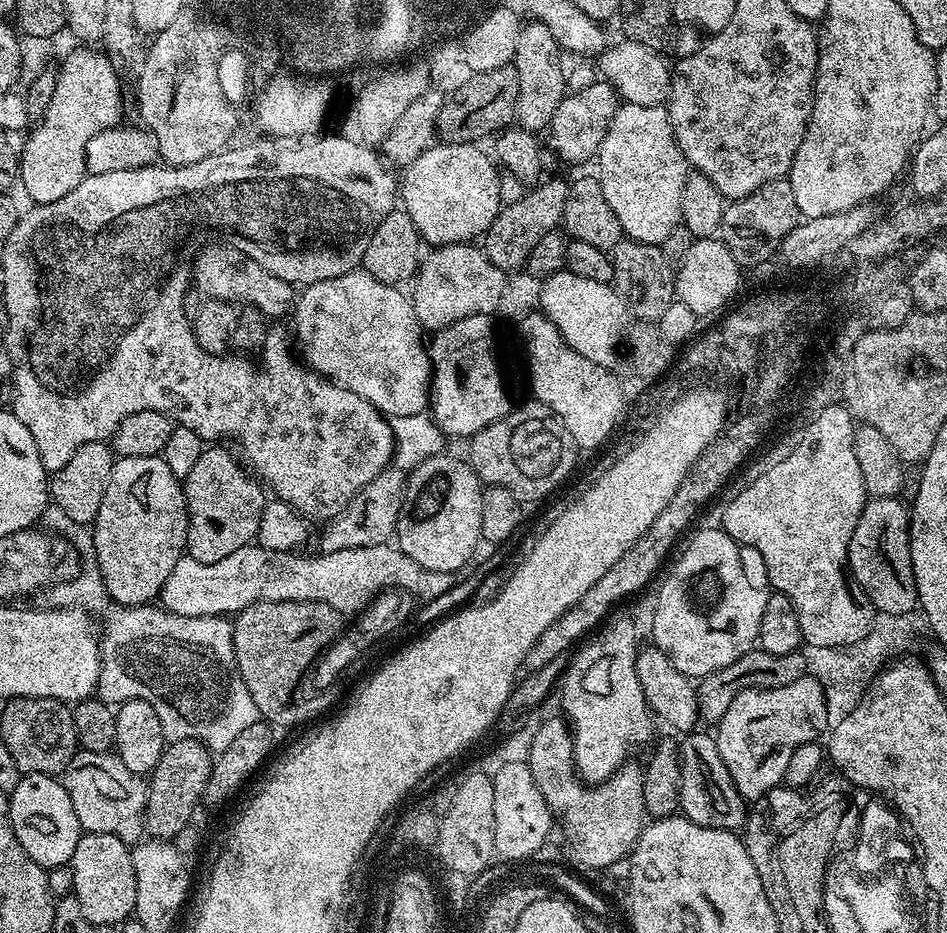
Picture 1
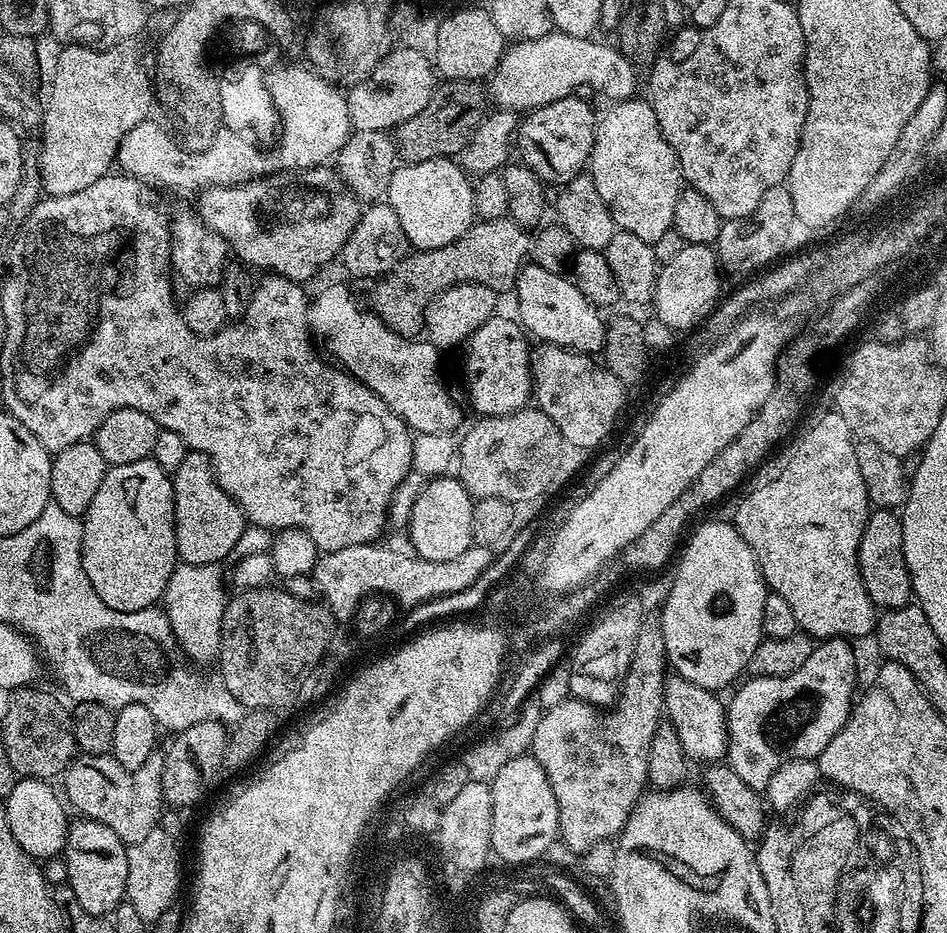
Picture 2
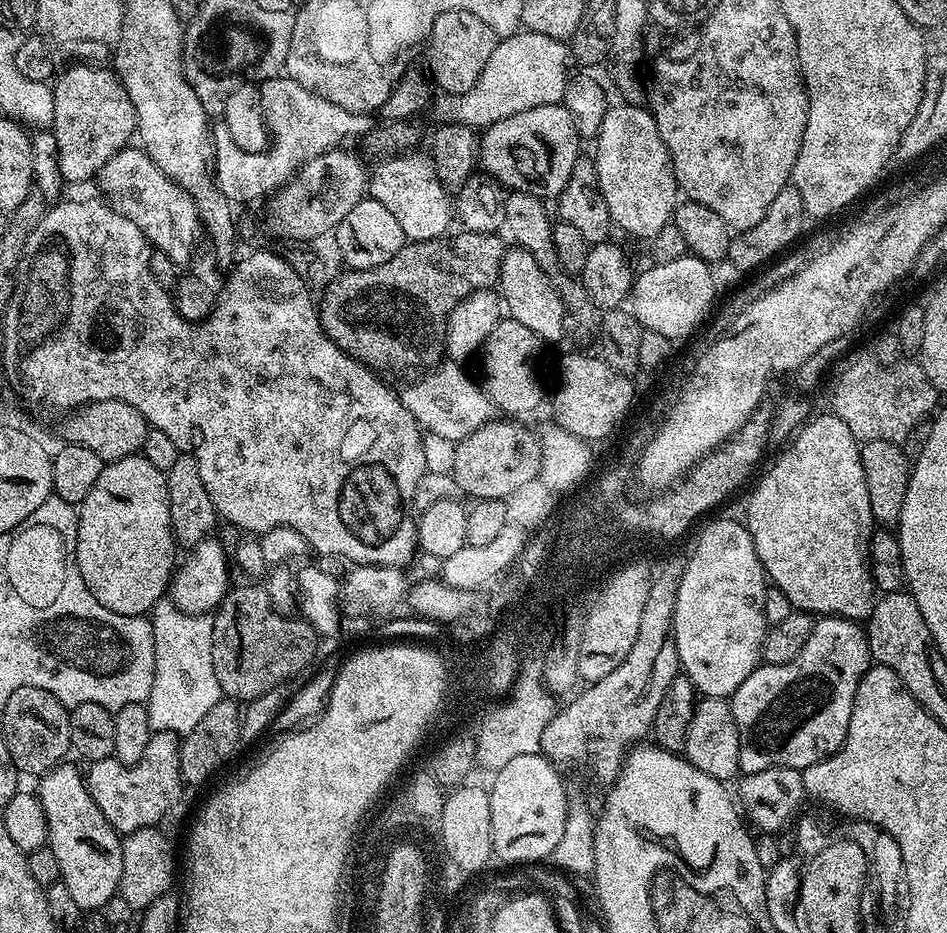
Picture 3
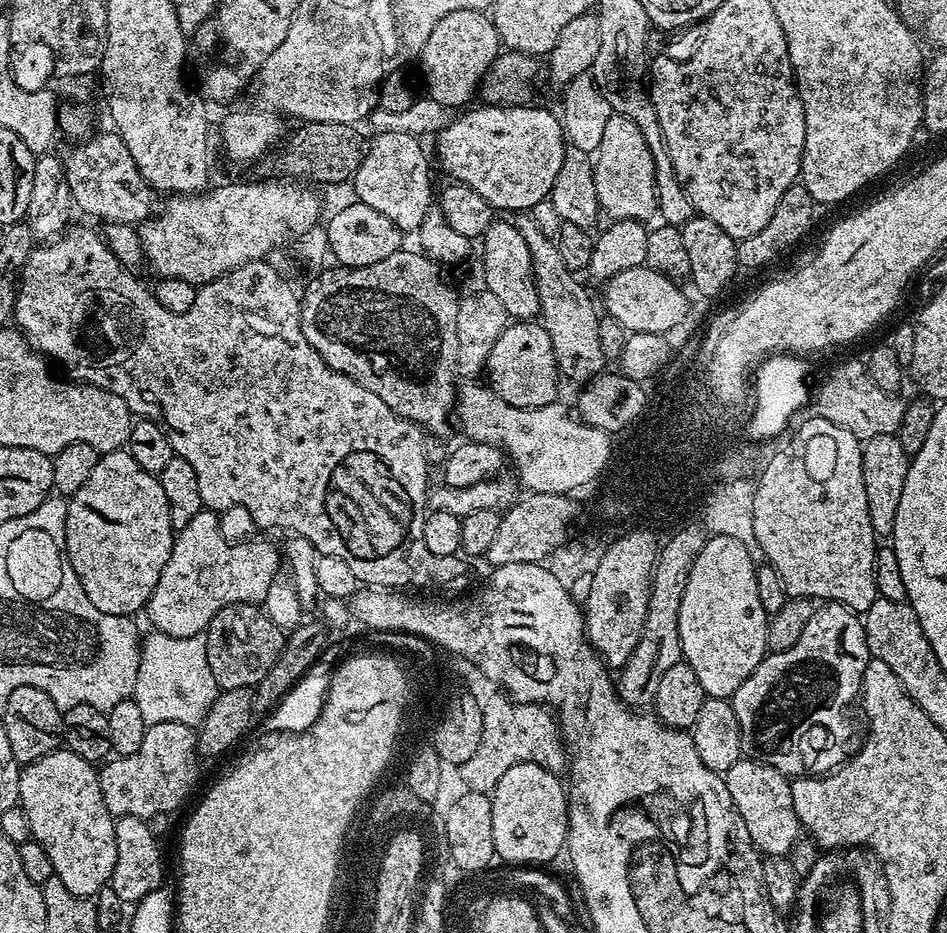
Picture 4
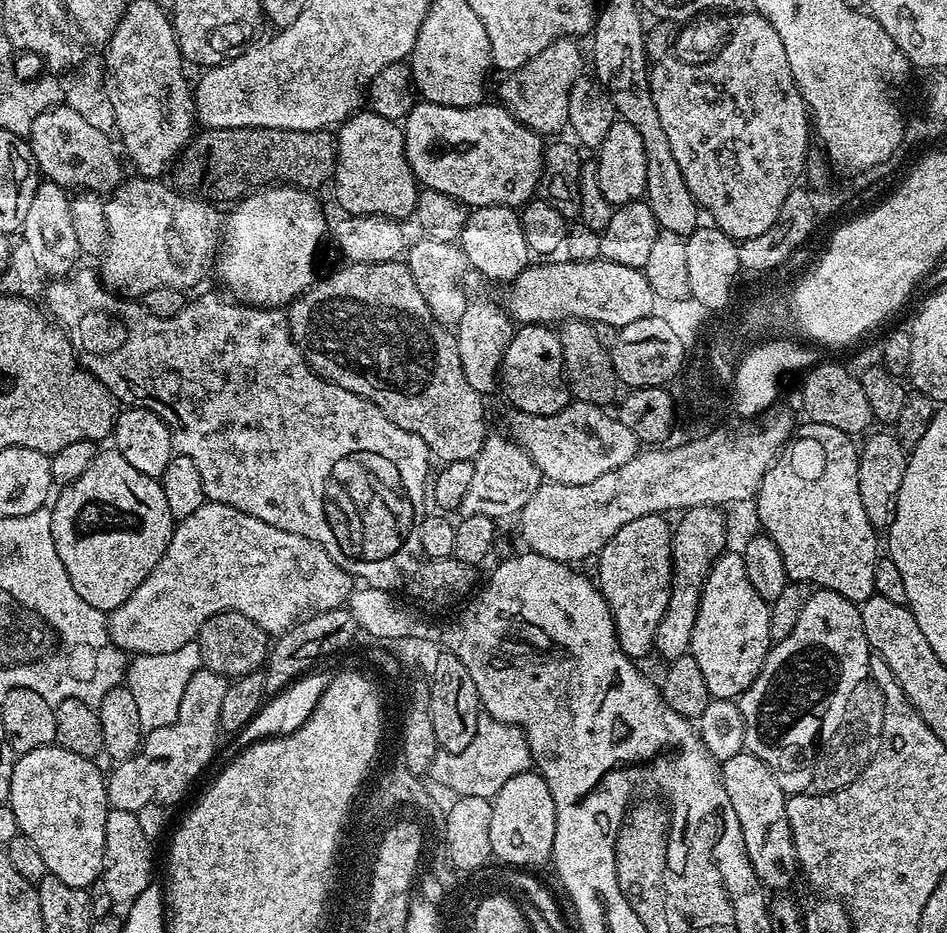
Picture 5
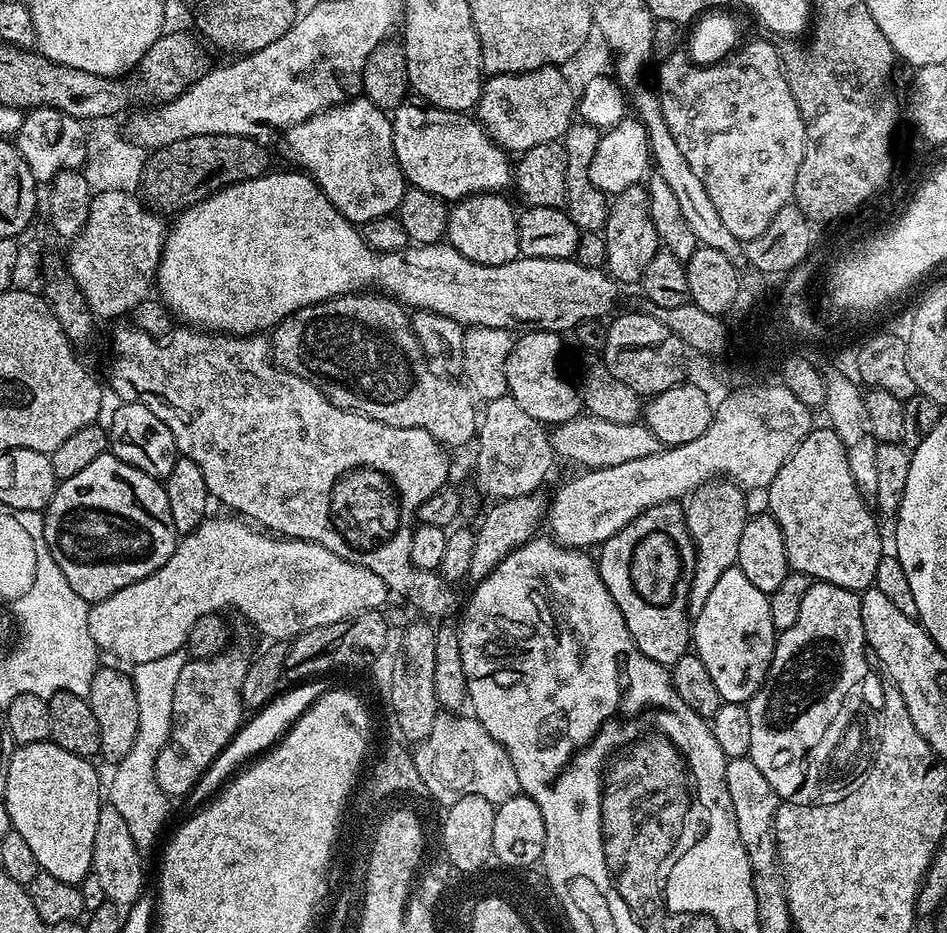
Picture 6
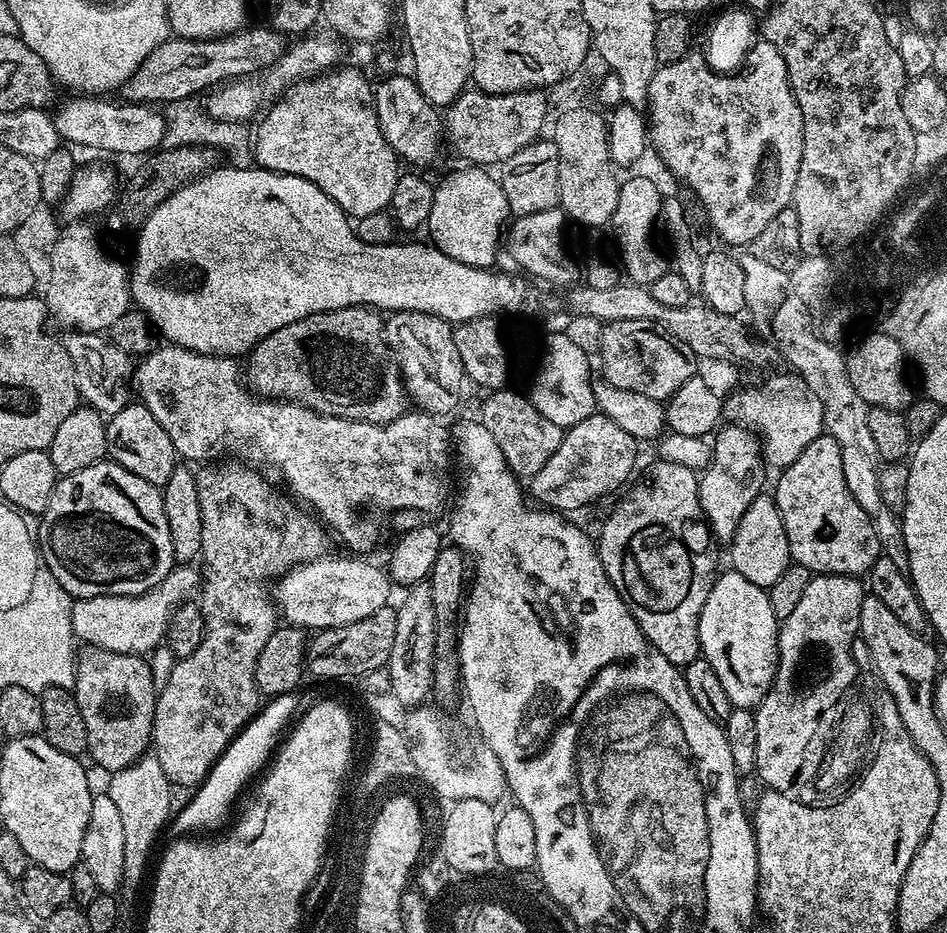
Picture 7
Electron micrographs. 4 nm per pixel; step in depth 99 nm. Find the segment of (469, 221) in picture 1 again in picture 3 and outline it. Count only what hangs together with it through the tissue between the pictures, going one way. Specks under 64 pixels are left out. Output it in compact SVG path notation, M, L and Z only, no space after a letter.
M427 155L395 156L377 163L371 173L368 189L371 199L382 202L402 226L405 241L439 240L454 224L454 200L435 173L435 166Z

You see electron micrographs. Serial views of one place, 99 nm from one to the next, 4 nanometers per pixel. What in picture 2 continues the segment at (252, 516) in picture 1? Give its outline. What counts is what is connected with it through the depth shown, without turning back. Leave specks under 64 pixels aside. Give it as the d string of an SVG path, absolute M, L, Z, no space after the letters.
M189 450L171 477L177 557L194 564L227 561L226 558L233 555L235 543L242 536L246 521L244 511L230 498L230 494L226 494L226 490L222 490L222 486L218 486L212 461L206 454Z

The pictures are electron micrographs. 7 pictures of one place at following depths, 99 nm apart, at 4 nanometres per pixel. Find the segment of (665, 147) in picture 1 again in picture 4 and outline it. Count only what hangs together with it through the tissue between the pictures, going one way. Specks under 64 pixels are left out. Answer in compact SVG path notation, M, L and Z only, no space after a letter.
M612 115L605 127L604 135L598 146L594 158L595 163L595 190L598 191L598 200L601 211L615 220L639 220L654 216L656 212L656 183L654 182L653 155L650 154L642 132L634 122L625 116Z

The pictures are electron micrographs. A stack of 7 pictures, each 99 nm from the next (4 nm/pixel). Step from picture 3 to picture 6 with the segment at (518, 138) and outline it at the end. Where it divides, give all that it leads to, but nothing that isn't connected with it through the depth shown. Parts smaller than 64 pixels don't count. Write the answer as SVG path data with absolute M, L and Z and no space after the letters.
M401 102L397 108L391 109L390 142L394 146L400 172L411 187L426 190L431 196L438 196L444 202L462 200L478 192L499 193L504 190L500 188L506 187L507 184L509 187L510 173L514 168L513 161L509 153L485 135L479 119L463 112L447 112L427 102L408 103Z

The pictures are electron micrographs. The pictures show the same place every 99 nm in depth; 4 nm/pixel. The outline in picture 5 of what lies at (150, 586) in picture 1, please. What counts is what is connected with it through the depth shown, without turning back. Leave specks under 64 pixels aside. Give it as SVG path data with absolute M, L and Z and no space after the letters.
M115 450L97 451L94 462L82 473L82 478L63 485L59 489L60 497L51 505L52 533L54 548L58 550L58 558L62 558L62 566L66 566L66 574L70 574L70 582L74 582L74 590L85 602L90 602L99 612L110 614L148 577L150 570L158 566L162 554L172 537L174 521L170 514L170 506L166 506L164 485L155 476L142 474L142 470L134 470L126 458Z

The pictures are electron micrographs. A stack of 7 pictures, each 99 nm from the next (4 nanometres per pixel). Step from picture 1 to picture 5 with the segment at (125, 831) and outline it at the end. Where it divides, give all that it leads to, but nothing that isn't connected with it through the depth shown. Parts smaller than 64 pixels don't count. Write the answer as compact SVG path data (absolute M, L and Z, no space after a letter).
M201 667L200 671L190 678L190 682L186 682L186 694L182 694L182 706L174 723L165 728L151 729L143 737L134 763L131 766L116 766L112 773L107 773L108 803L111 807L137 813L142 810L142 806L153 802L173 806L172 804L178 803L187 794L188 787L203 774L204 767L211 762L212 755L216 752L216 739L222 736L222 702L226 699L228 686L229 681L225 677L214 674L206 667Z

